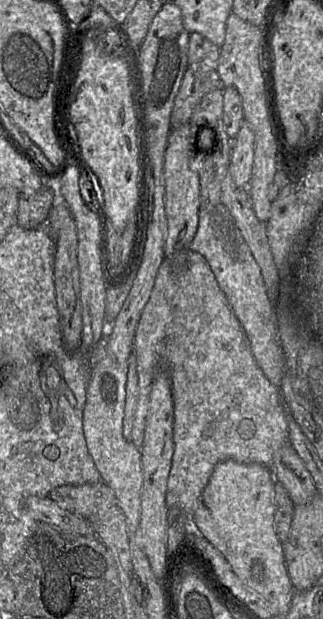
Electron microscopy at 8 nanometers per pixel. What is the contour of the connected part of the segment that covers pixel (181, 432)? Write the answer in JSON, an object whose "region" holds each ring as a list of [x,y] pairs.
{"region":[[[186,249],[165,257],[143,310],[145,314],[153,316],[173,314],[173,337],[161,349],[161,354],[173,365],[169,371],[174,401],[174,453],[165,502],[168,509],[179,508],[191,517],[219,462],[232,459],[238,463],[272,466],[276,452],[289,443],[287,411],[280,390],[269,381],[257,364],[239,320],[202,255]]]}

